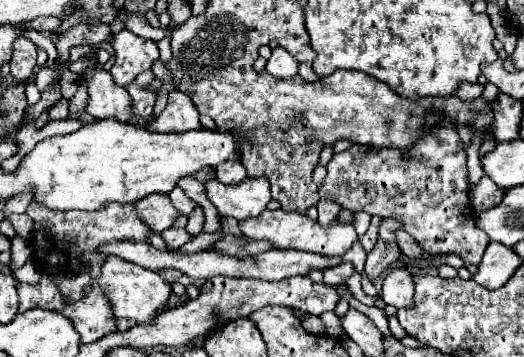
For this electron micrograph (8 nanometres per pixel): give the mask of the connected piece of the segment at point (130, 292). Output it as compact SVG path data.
M108 256L102 264L102 276L100 276L100 288L108 298L108 304L114 312L114 316L118 318L130 318L138 324L142 322L150 322L156 316L156 310L162 308L170 294L172 294L172 286L158 274L152 270L144 270L128 260L122 260L118 256Z

